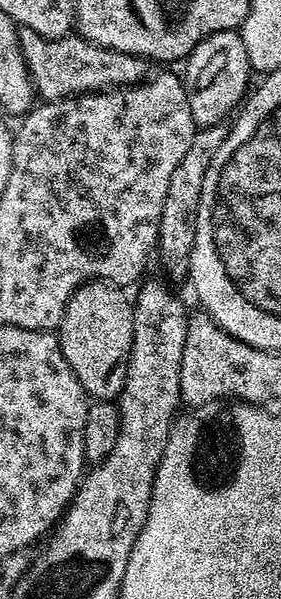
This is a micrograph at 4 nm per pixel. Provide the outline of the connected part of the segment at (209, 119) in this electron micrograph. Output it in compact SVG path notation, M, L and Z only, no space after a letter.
M223 30L206 36L206 40L199 42L188 55L183 66L184 91L190 100L190 116L194 116L197 127L221 125L224 117L228 113L231 115L249 93L248 74L253 73L253 68L246 56L246 44L242 44L242 36L236 30Z

